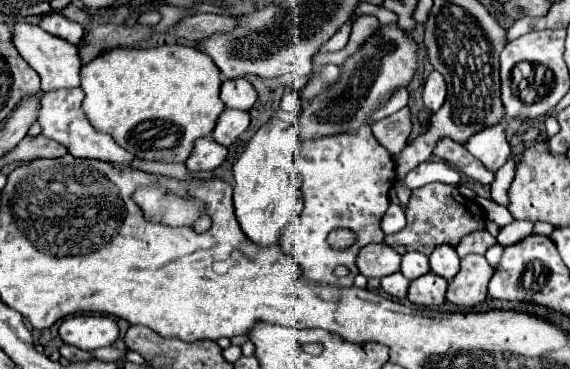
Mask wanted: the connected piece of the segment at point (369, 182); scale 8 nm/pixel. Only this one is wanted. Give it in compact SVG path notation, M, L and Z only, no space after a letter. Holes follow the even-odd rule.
M360 126L356 132L340 132L302 142L294 156L294 164L302 174L300 192L304 198L304 210L298 224L284 228L282 248L298 260L302 276L316 282L352 286L354 276L358 274L356 254L360 248L384 240L380 220L390 206L388 190L396 180L392 156L376 142L370 126ZM340 228L356 234L356 242L346 250L334 250L328 244L328 234ZM338 264L344 264L350 274L338 278L334 274Z

